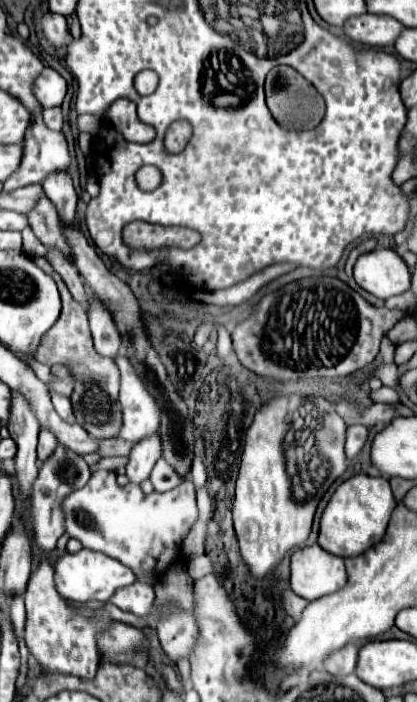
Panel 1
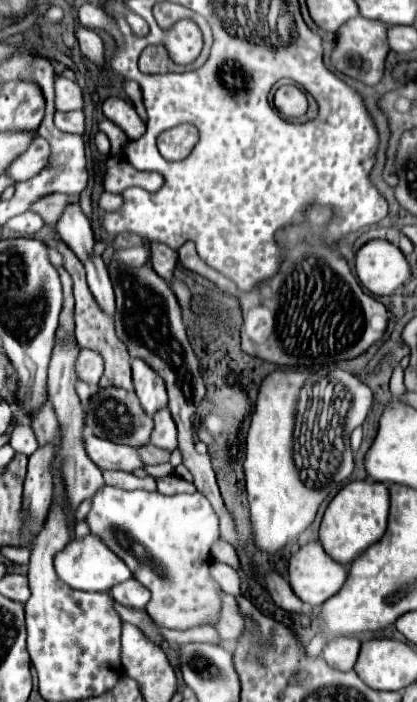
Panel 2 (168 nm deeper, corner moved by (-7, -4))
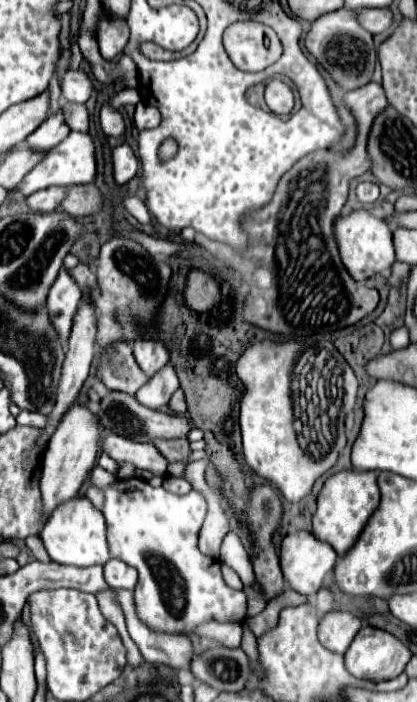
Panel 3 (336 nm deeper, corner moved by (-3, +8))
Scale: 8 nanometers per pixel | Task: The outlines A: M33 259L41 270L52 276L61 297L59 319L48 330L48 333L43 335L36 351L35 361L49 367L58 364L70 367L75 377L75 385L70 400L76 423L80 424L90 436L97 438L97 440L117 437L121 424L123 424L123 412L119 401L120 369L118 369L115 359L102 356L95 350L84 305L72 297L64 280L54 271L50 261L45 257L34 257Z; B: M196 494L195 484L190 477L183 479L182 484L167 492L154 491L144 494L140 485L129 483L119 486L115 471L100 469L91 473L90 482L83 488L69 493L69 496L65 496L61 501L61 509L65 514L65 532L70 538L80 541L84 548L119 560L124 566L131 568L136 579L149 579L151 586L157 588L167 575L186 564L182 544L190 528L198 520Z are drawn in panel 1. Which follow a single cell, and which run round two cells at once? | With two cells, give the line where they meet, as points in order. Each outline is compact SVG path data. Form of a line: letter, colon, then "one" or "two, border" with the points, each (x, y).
A: one
B: one

